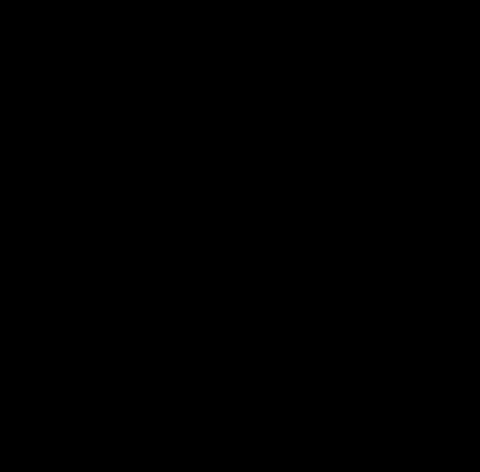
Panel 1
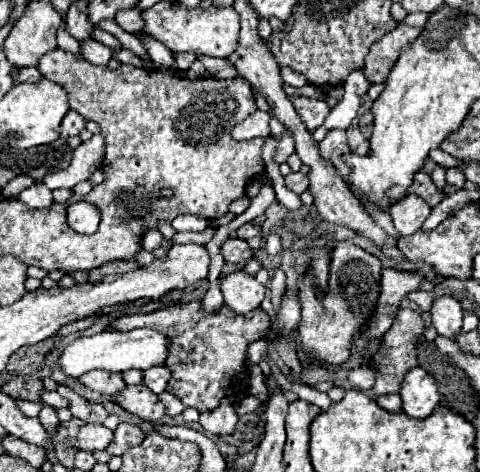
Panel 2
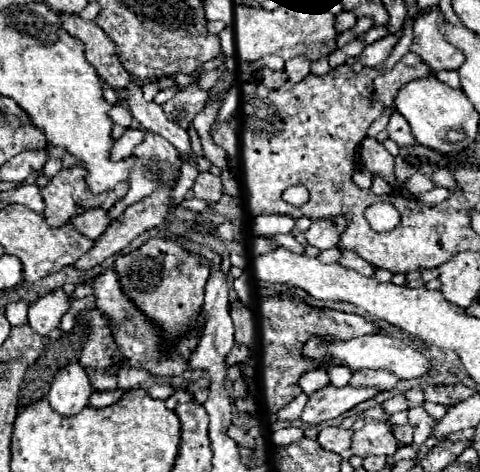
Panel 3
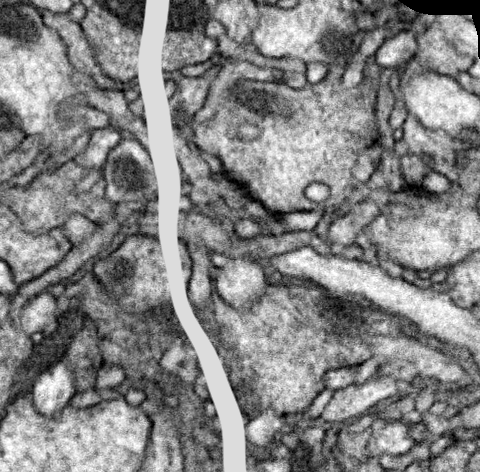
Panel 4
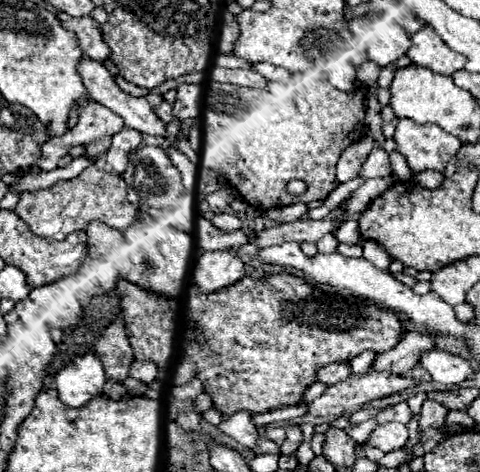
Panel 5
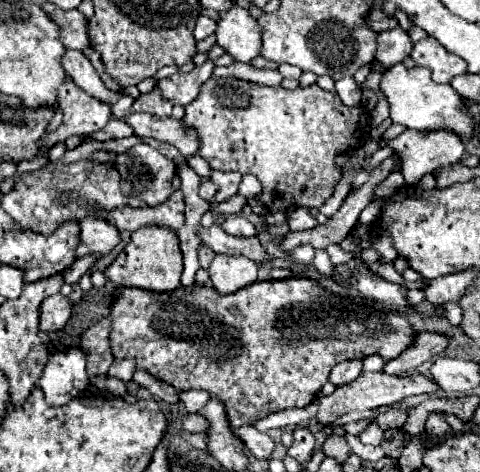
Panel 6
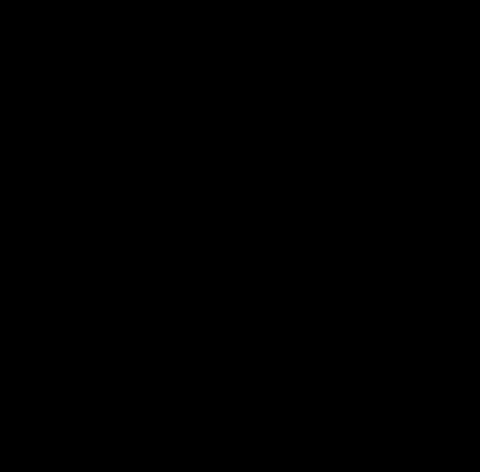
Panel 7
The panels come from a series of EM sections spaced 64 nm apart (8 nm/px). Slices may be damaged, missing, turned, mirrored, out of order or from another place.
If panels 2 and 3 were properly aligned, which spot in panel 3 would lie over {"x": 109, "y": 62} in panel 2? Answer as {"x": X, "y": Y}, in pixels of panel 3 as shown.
{"x": 360, "y": 63}

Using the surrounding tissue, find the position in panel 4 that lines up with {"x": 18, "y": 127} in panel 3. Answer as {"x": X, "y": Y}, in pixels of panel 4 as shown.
{"x": 0, "y": 129}

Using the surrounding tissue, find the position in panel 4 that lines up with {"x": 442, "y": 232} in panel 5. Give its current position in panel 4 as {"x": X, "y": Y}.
{"x": 450, "y": 235}

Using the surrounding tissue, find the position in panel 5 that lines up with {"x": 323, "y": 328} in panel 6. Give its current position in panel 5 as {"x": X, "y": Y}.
{"x": 316, "y": 323}

